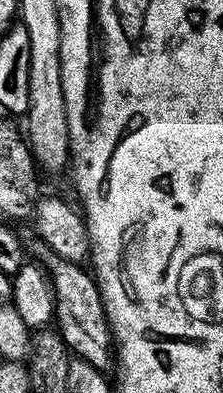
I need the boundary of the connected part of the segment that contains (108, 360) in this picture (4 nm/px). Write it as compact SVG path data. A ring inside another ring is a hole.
M44 246L40 250L38 263L52 281L55 331L59 332L60 339L64 341L73 357L90 362L90 366L94 366L100 372L111 373L114 368L112 331L93 273L79 263L62 259L50 248Z

